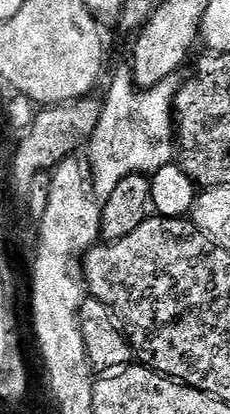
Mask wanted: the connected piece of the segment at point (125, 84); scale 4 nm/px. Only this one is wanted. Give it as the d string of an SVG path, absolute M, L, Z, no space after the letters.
M127 71L123 75L115 74L113 79L107 95L107 109L111 117L109 159L103 163L94 162L91 167L93 186L103 201L127 176L154 174L175 159L171 151L171 121L177 94L174 82L161 82L153 88L142 88Z

